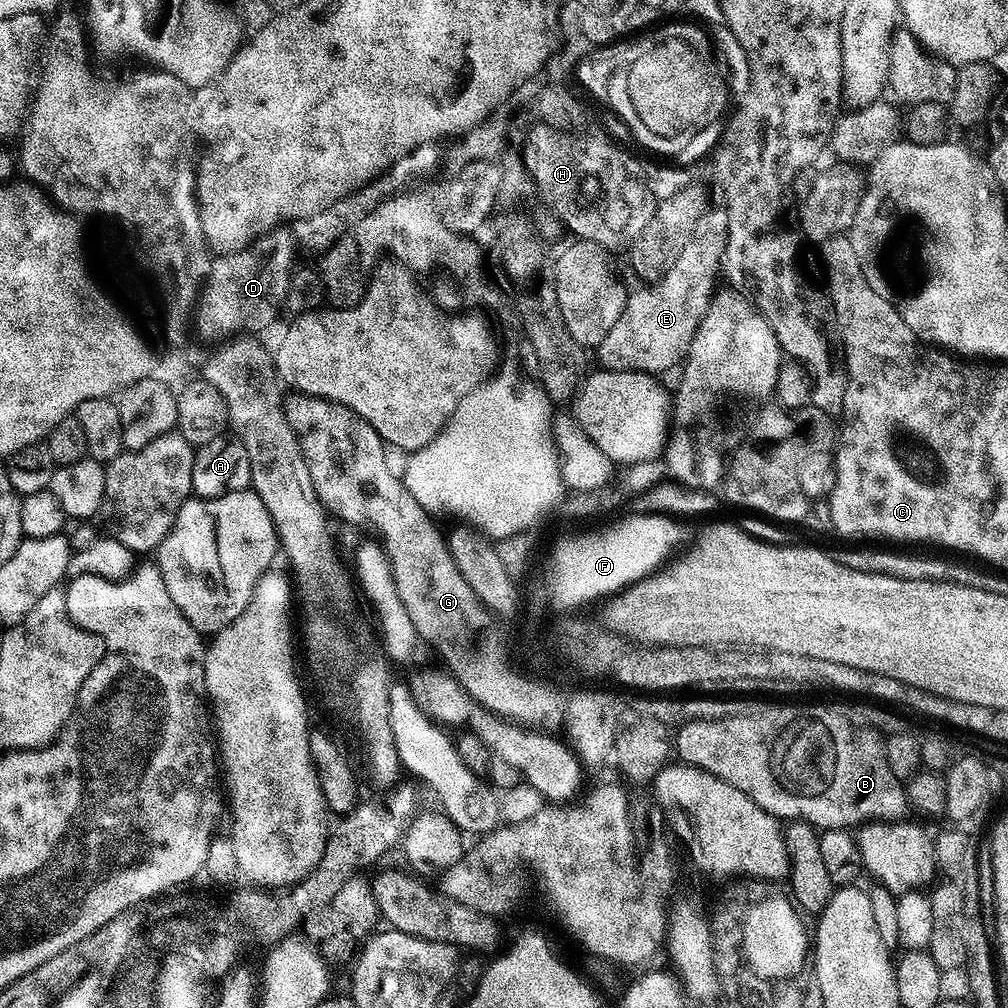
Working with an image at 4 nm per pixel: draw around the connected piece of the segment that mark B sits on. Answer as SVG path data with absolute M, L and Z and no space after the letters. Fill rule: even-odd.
M765 703L758 714L690 722L675 733L674 752L683 763L706 770L730 782L730 786L738 786L762 810L784 822L803 822L817 830L852 830L869 822L900 822L910 812L905 785L886 762L881 733L862 728L852 723L843 711L835 712L820 704Z

